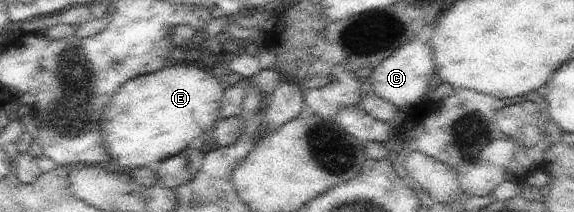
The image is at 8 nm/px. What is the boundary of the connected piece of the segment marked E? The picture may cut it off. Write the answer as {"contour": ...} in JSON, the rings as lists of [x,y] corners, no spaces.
{"contour":[[[185,64],[163,67],[146,75],[128,80],[112,96],[111,103],[103,109],[100,131],[110,160],[118,162],[121,168],[143,168],[155,166],[185,150],[192,140],[203,136],[215,122],[224,95],[221,83],[207,70]]]}

